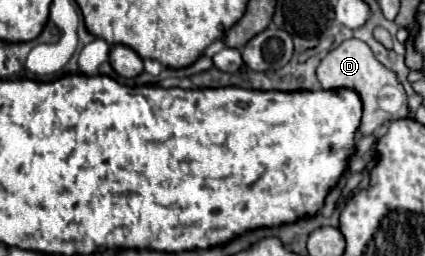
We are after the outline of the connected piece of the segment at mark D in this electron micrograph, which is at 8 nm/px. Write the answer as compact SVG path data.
M344 40L338 48L330 50L324 60L320 62L318 70L316 70L316 76L318 76L318 82L324 90L338 90L338 88L350 88L354 92L358 92L360 100L362 100L362 124L358 128L358 132L362 136L370 136L374 134L384 122L388 120L394 120L396 114L388 114L384 112L380 106L378 106L378 90L386 84L392 84L392 82L398 82L396 80L396 74L388 68L384 68L372 54L372 50L362 42L362 40Z

